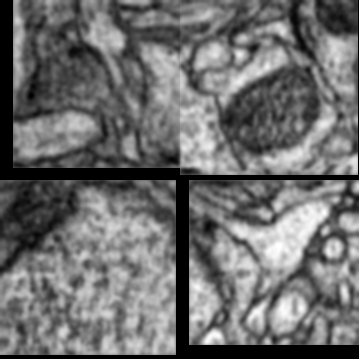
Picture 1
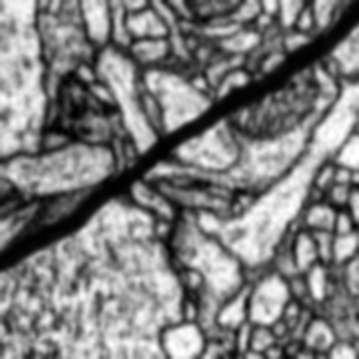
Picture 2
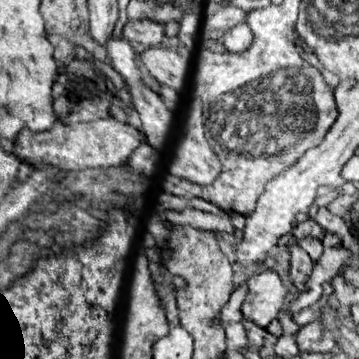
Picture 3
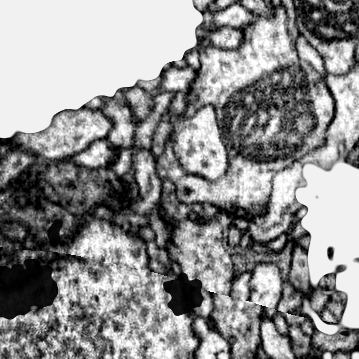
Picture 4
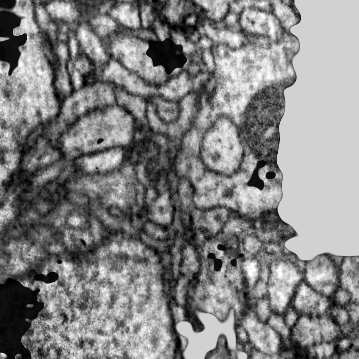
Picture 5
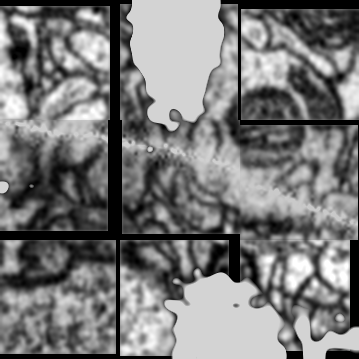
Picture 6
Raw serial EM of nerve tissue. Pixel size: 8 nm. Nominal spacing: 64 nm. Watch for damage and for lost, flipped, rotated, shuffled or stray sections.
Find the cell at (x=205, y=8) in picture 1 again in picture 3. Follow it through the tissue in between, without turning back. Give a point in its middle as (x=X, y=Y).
(x=228, y=18)

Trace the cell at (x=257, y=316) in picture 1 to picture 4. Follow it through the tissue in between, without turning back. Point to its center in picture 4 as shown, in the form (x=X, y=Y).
(x=241, y=286)

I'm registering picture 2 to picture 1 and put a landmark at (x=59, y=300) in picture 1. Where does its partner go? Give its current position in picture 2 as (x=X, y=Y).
(x=41, y=286)

